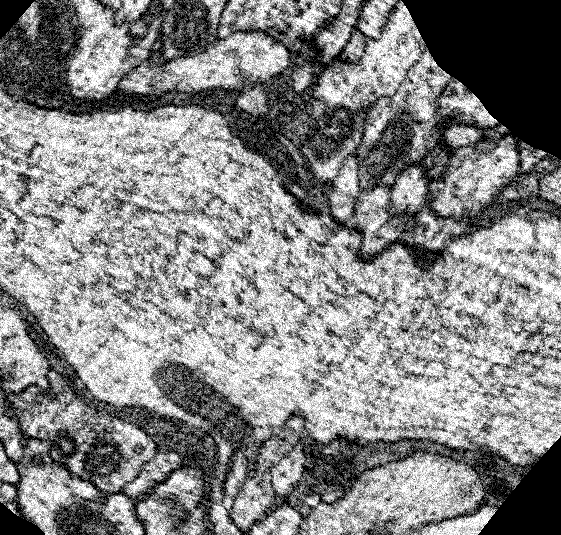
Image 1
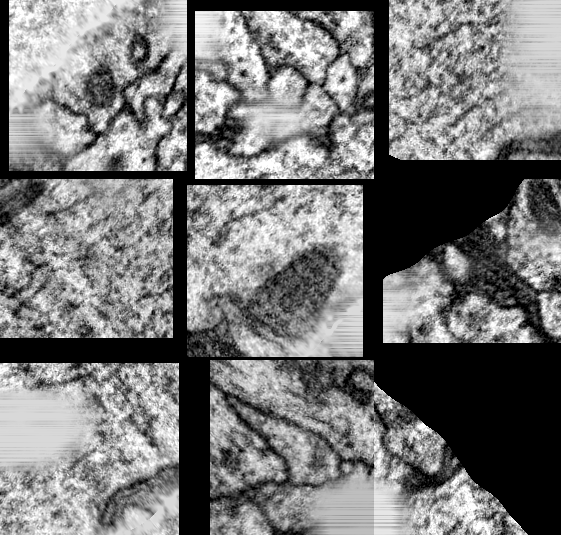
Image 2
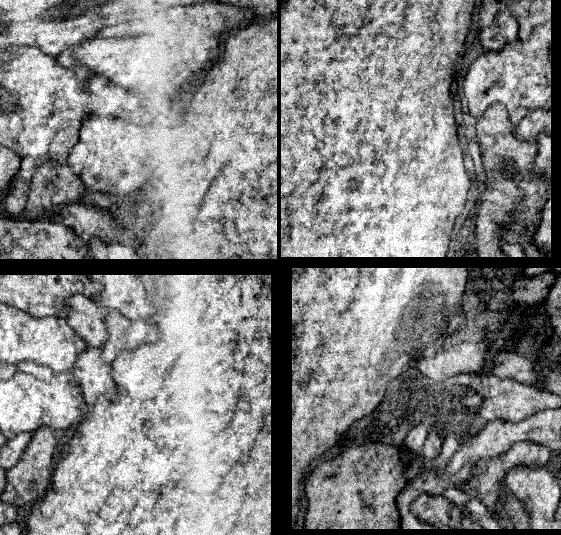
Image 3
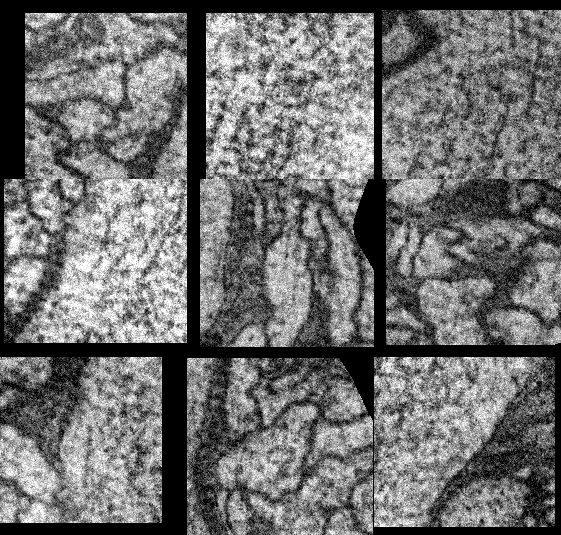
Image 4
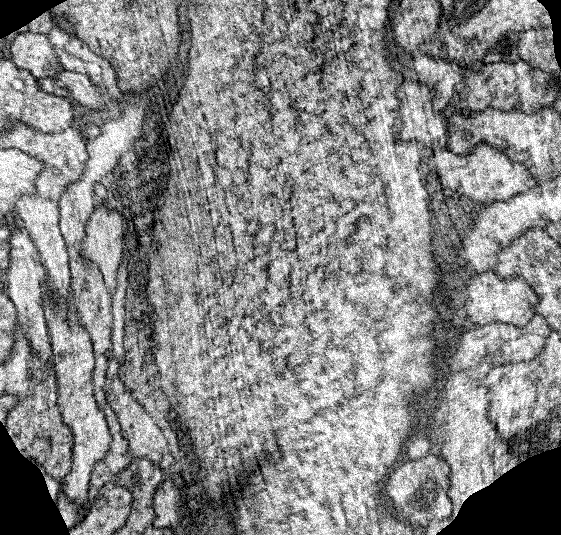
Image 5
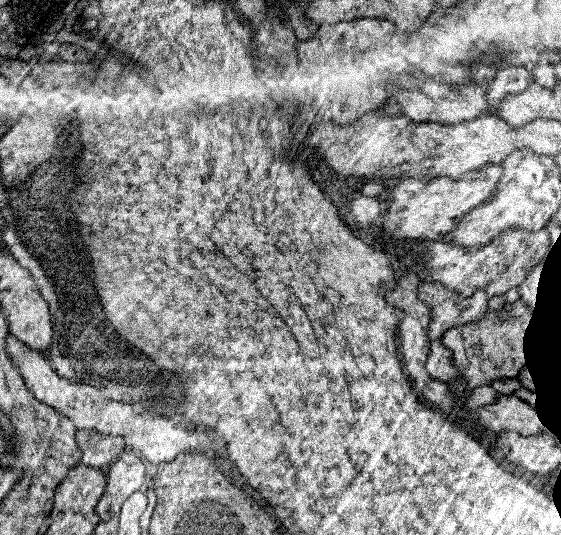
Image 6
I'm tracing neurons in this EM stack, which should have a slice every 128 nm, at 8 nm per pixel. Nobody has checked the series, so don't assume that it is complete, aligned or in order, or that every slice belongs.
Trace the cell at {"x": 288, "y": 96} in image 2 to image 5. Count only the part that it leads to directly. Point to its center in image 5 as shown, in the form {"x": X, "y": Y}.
{"x": 539, "y": 140}

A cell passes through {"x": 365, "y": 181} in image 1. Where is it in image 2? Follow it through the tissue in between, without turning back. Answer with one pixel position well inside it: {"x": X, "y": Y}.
{"x": 417, "y": 309}

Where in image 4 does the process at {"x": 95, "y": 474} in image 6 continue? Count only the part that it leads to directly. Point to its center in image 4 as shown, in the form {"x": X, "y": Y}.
{"x": 452, "y": 308}

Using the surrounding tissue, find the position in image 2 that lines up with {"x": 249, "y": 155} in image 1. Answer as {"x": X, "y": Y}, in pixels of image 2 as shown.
{"x": 40, "y": 208}

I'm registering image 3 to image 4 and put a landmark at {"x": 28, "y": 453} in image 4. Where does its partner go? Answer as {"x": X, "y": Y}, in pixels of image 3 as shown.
{"x": 112, "y": 248}

